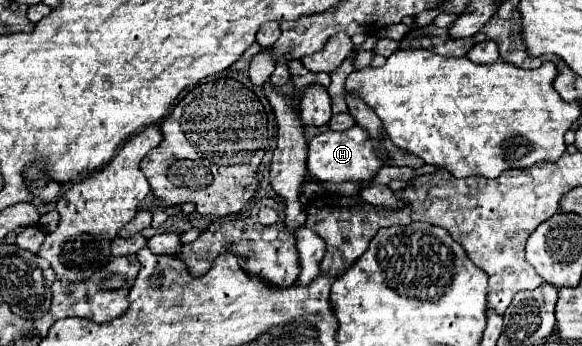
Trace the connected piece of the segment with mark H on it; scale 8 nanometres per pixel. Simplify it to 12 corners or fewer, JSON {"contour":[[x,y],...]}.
{"contour":[[358,125],[308,143],[308,175],[370,181],[384,165]]}

